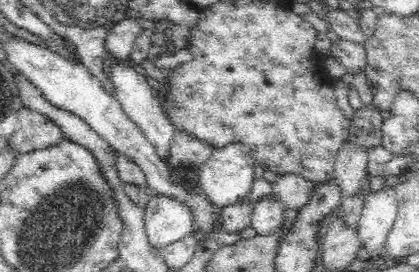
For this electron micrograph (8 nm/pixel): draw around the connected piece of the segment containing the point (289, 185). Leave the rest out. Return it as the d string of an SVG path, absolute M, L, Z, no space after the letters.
M288 173L278 175L272 185L274 195L284 203L288 209L300 211L312 198L316 189L314 181L297 174Z

